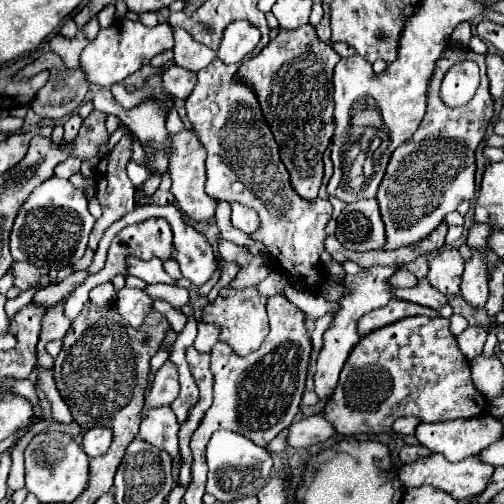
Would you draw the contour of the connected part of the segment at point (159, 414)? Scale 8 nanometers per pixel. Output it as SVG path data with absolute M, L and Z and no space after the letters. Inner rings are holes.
M157 407L151 409L139 427L139 439L155 445L157 449L167 451L173 459L179 455L177 447L177 433L179 433L179 423L171 407Z

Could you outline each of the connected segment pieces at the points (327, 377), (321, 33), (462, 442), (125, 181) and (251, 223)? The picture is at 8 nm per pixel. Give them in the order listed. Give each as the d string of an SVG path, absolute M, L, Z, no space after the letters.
M375 265L371 269L365 269L365 273L357 275L357 277L351 277L347 275L347 287L351 289L351 295L349 297L343 297L339 303L341 303L341 309L339 313L335 315L335 321L331 325L331 329L325 331L323 335L323 349L319 351L319 359L317 359L317 371L315 371L315 393L319 395L319 399L323 397L329 397L337 385L337 379L339 379L339 373L351 353L351 349L359 343L359 335L357 335L357 319L361 315L365 315L367 311L375 309L375 307L383 307L389 303L389 299L393 297L391 295L391 287L387 285L387 277L391 277L393 273L397 271L397 267L381 267L381 265Z
M330 4L327 5L327 9L324 8L323 19L321 19L321 23L315 27L315 31L317 31L317 37L321 39L321 41L329 41L329 35L331 35L331 29L329 29L329 7Z
M475 417L475 419L453 419L453 421L445 421L445 423L419 423L415 429L415 437L421 445L409 445L403 447L399 457L403 463L413 463L419 457L429 455L431 451L445 455L449 461L461 461L465 457L477 455L481 453L487 445L495 443L497 439L503 437L503 425L499 419L495 417Z
M125 133L125 135L121 137L121 141L111 149L111 153L109 153L107 157L103 157L103 159L99 161L99 165L97 165L97 169L95 169L95 171L97 171L97 173L95 173L97 199L99 199L101 207L103 207L103 217L95 221L95 227L93 227L91 237L89 237L89 247L95 249L95 251L97 251L97 243L101 241L105 229L107 229L111 223L119 221L125 213L129 213L129 211L135 209L133 183L131 183L131 179L127 177L127 171L125 171L129 159L131 159L131 137L129 137L129 133Z
M229 203L231 205L231 223L241 229L243 233L253 233L259 227L259 217L251 207L239 205L239 203Z

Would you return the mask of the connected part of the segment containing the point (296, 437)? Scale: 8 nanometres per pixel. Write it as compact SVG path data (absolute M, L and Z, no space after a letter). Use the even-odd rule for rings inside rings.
M323 413L311 415L303 421L295 421L289 427L289 435L287 441L291 447L313 447L321 441L327 441L329 437L333 437L335 431L331 429L331 421L327 421L327 417L323 417Z

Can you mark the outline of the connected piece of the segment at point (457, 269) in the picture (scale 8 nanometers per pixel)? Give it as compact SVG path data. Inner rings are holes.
M443 251L429 263L427 281L443 295L459 295L463 275L463 257L459 251Z

